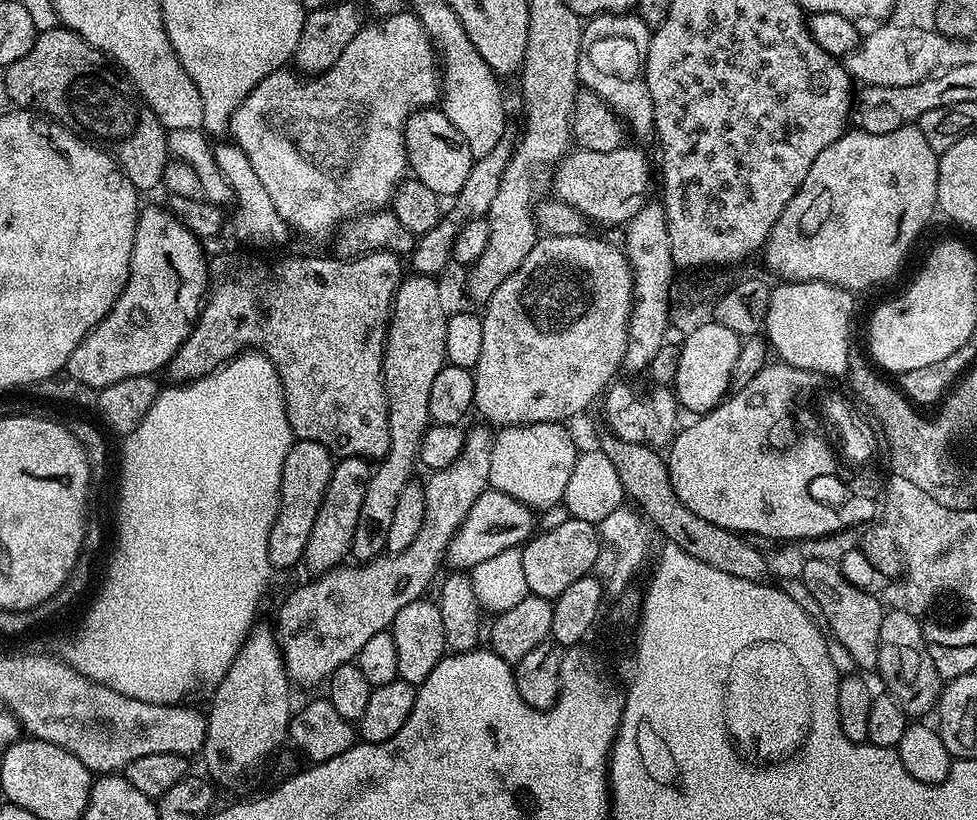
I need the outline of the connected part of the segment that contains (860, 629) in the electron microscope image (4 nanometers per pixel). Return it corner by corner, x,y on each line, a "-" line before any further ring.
806,560
799,565
799,579
804,581
807,590
814,594
814,599
822,606
822,611
829,624
830,636
842,642
854,658
857,669
876,668
878,662
878,634
882,630
882,618
886,608
871,592
863,592
856,584
851,584
840,573
840,564
831,560

